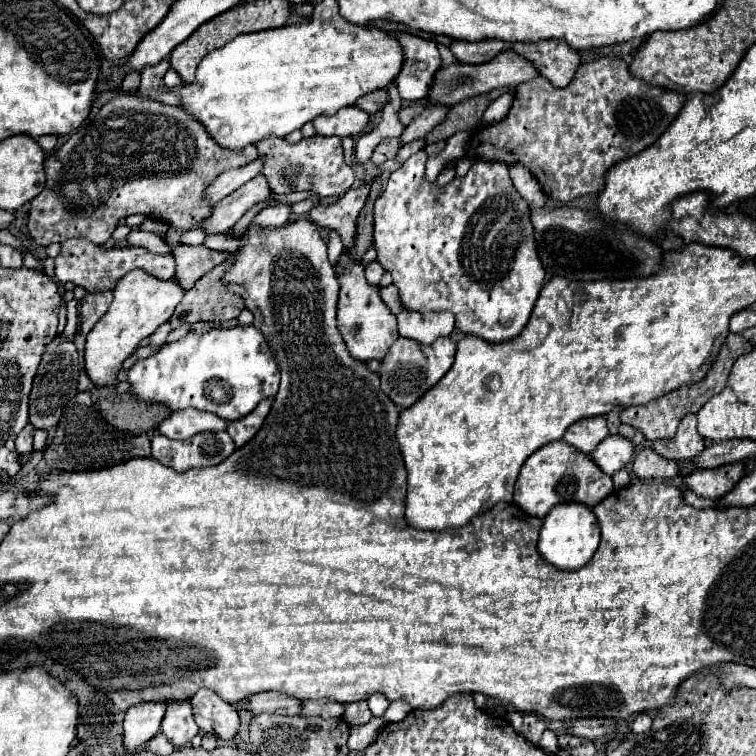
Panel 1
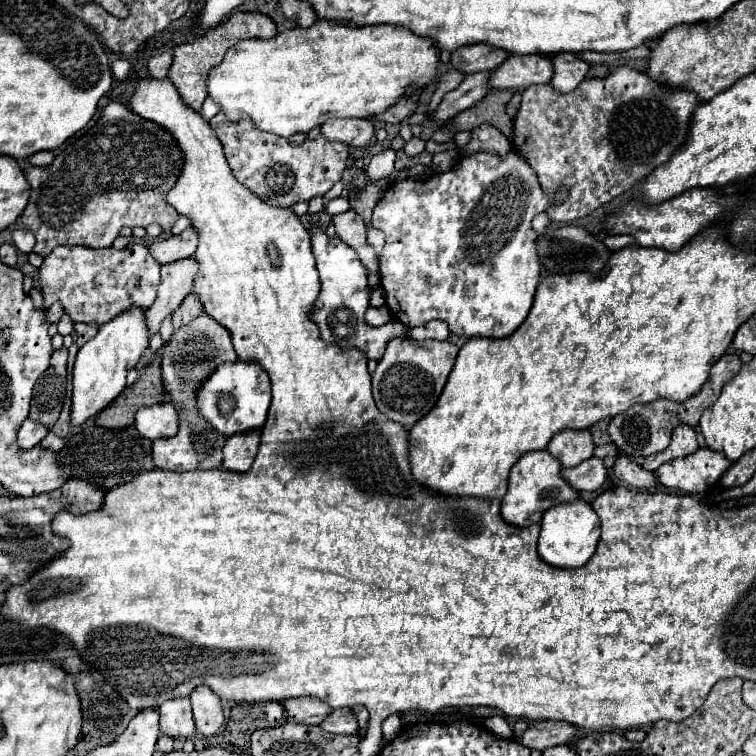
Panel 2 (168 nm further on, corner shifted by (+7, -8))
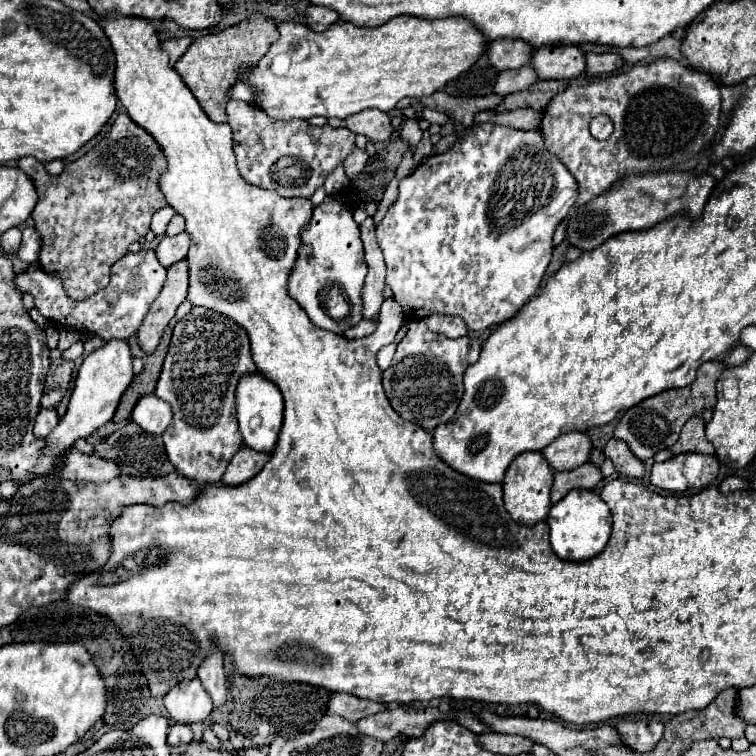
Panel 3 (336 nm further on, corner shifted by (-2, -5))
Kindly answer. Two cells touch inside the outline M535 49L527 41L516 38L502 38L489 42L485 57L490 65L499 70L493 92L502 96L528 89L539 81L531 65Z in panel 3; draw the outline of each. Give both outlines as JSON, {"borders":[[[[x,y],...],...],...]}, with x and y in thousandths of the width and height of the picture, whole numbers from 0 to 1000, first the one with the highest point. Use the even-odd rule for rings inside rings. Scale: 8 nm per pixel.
{"borders":[[[[664,50],[647,56],[642,75],[660,95],[689,91],[702,85],[708,65],[697,54],[683,50]]],[[[698,85],[689,91],[673,91],[660,95],[652,122],[664,127],[672,127],[675,123],[698,118],[713,107],[713,101],[706,87]]]]}

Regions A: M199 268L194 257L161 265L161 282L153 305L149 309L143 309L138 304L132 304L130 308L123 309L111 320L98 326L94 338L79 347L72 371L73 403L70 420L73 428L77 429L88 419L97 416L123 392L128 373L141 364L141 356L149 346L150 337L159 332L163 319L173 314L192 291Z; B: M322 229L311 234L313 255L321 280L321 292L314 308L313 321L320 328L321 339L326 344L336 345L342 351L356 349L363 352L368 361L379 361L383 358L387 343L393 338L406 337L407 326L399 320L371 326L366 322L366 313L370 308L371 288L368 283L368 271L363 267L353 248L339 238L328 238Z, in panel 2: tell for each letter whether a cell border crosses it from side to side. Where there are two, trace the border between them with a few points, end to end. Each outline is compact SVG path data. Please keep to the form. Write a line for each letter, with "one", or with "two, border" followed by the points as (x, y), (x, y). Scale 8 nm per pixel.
A: two, border (147, 309), (145, 318), (150, 336)
B: one

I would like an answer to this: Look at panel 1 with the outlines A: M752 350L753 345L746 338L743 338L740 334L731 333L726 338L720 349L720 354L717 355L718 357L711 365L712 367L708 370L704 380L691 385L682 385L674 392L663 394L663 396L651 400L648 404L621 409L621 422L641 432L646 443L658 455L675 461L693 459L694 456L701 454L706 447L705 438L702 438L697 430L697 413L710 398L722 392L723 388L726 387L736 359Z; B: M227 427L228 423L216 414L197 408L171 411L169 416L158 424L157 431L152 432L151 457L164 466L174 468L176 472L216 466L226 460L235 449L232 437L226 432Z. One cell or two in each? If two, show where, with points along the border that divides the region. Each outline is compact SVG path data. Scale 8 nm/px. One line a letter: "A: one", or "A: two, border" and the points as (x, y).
A: two, border (696, 414), (688, 413), (679, 422), (675, 433), (671, 437), (654, 439), (649, 444)
B: two, border (225, 431), (202, 431), (185, 439), (170, 438), (156, 432)

